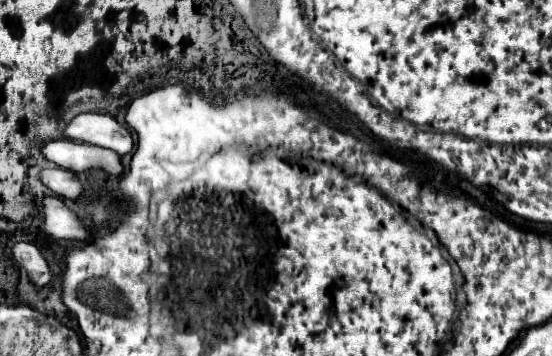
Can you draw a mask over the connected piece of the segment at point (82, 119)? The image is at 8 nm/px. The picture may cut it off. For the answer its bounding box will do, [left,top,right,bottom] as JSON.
[64,114,132,156]

